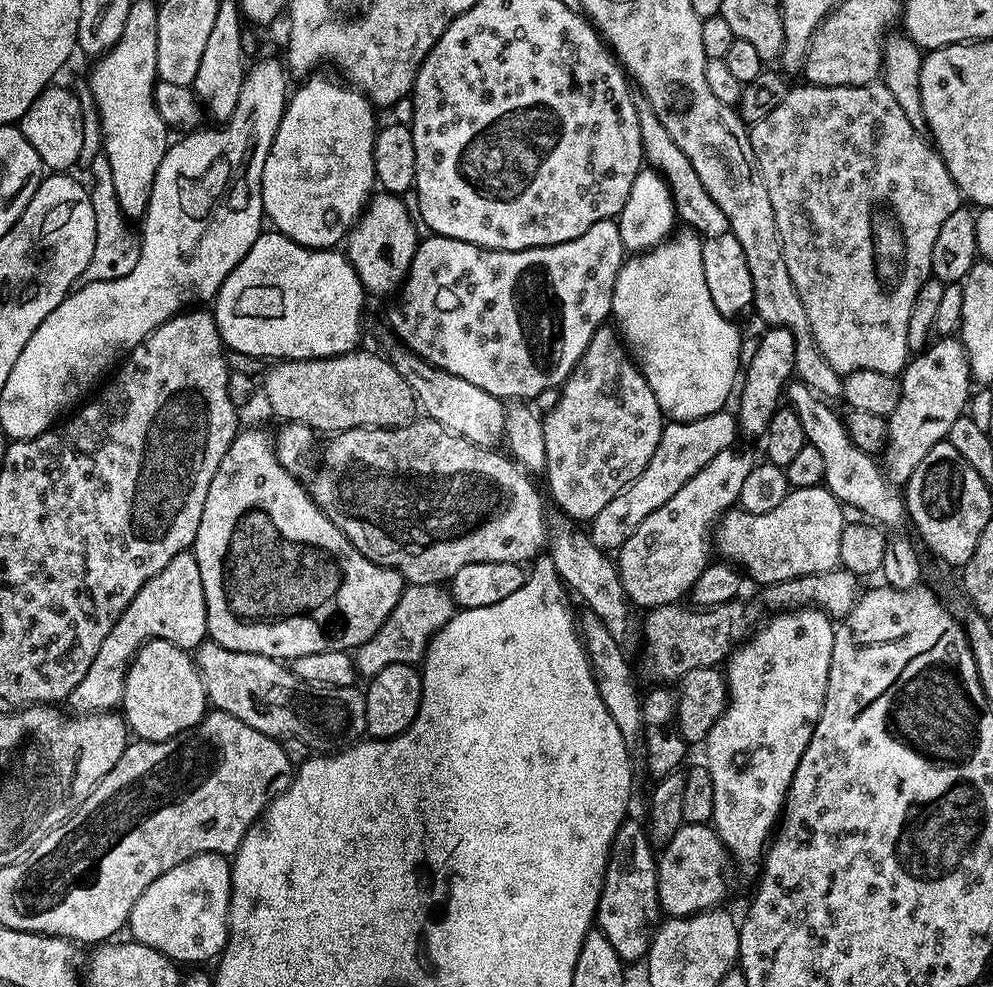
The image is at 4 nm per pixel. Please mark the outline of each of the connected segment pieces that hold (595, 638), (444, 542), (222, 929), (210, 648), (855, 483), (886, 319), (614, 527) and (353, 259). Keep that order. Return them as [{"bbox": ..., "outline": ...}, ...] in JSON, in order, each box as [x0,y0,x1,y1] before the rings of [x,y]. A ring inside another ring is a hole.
[{"bbox":[578,610,644,753],"outline":[[[586,610],[582,614],[578,618],[578,631],[584,648],[588,652],[588,661],[591,662],[592,673],[595,676],[602,702],[606,706],[610,718],[614,718],[614,726],[618,726],[618,731],[622,733],[624,747],[628,749],[629,753],[639,753],[644,742],[644,723],[640,709],[641,689],[635,688],[630,666],[623,654],[625,651],[610,634],[610,630],[606,629],[605,624],[593,612]]]},{"bbox":[319,418,548,584],"outline":[[[416,418],[398,428],[351,428],[345,432],[335,433],[332,440],[324,448],[320,456],[319,476],[329,482],[330,500],[324,504],[324,513],[346,538],[366,558],[384,568],[393,568],[408,584],[444,584],[451,581],[462,566],[470,566],[470,562],[514,562],[523,565],[524,560],[535,561],[545,551],[548,542],[548,521],[546,507],[540,501],[540,494],[531,484],[529,473],[525,472],[515,460],[509,458],[503,451],[475,444],[455,436],[453,432],[443,428],[438,422],[427,418]]]},{"bbox":[127,852,232,965],"outline":[[[203,852],[194,858],[186,858],[186,862],[178,862],[178,866],[170,866],[170,870],[154,878],[154,882],[150,882],[146,890],[142,890],[138,902],[134,902],[134,910],[130,910],[127,931],[129,933],[132,931],[131,939],[135,943],[150,946],[181,965],[207,965],[207,960],[215,961],[219,957],[228,941],[231,893],[232,866],[228,856],[217,852]]]},{"bbox":[194,638,367,750],"outline":[[[210,638],[205,639],[204,643],[195,649],[194,659],[204,683],[204,693],[208,695],[209,705],[215,711],[225,712],[246,722],[246,726],[254,726],[254,730],[262,734],[273,738],[293,736],[304,740],[316,750],[339,750],[357,743],[367,733],[366,702],[359,687],[312,689],[306,682],[302,682],[302,678],[293,674],[287,663],[272,660],[262,654],[226,650]]]},{"bbox":[786,382,906,525],"outline":[[[799,382],[789,383],[786,400],[796,409],[802,422],[805,441],[821,451],[822,458],[826,461],[824,484],[836,495],[837,500],[849,509],[861,508],[868,515],[864,516],[877,525],[900,524],[903,520],[905,523],[906,500],[901,489],[888,479],[885,469],[877,461],[876,465],[869,453],[858,450],[842,416],[828,405],[831,403],[825,402],[808,385]]]},{"bbox":[748,82,962,376],"outline":[[[807,82],[801,85],[801,88],[789,87],[782,103],[776,109],[770,110],[770,114],[766,114],[762,122],[751,125],[748,133],[756,165],[770,194],[770,206],[774,209],[774,222],[778,226],[778,238],[782,242],[786,270],[790,270],[790,278],[798,290],[798,298],[802,298],[802,306],[806,306],[810,330],[814,330],[814,338],[826,362],[830,362],[836,372],[847,374],[858,370],[878,370],[882,374],[896,376],[903,373],[910,359],[910,310],[914,310],[914,298],[918,298],[918,290],[932,276],[934,238],[938,238],[942,222],[946,222],[946,218],[950,218],[954,210],[961,208],[962,197],[950,170],[946,170],[944,159],[921,132],[910,126],[910,118],[902,114],[902,106],[894,102],[894,94],[890,94],[883,82],[833,88],[823,88]]]},{"bbox":[590,410,738,550],"outline":[[[728,410],[697,420],[665,423],[658,450],[654,450],[654,458],[650,458],[646,470],[642,470],[642,474],[638,474],[638,478],[634,478],[634,482],[626,485],[618,495],[610,498],[610,502],[606,502],[606,506],[602,506],[602,510],[598,510],[598,514],[590,522],[594,546],[605,550],[620,549],[626,538],[630,538],[630,534],[634,534],[638,526],[642,526],[642,522],[646,522],[646,518],[650,518],[650,514],[658,510],[658,506],[670,502],[670,498],[674,498],[674,494],[678,494],[678,490],[682,490],[682,486],[690,482],[690,478],[694,478],[694,474],[705,468],[718,453],[733,447],[737,443],[736,436],[738,437],[738,420]]]},{"bbox":[346,190,418,297],"outline":[[[380,190],[364,205],[360,219],[352,225],[346,237],[346,255],[358,274],[365,293],[391,297],[403,284],[416,253],[416,225],[418,228],[417,221],[407,212],[399,195]]]}]

